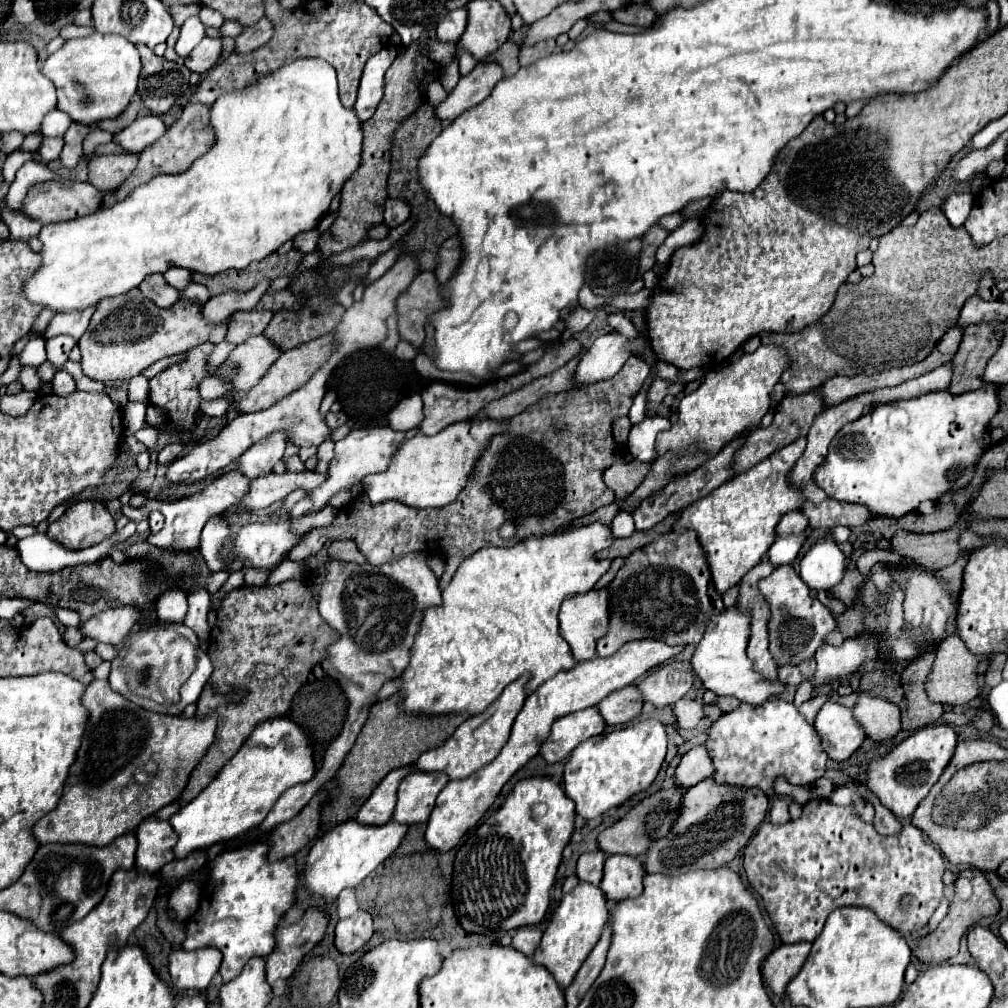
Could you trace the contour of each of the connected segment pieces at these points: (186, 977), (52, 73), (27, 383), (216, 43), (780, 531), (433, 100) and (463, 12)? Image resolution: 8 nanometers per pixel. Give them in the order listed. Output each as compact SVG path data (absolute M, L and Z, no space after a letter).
M215 947L185 951L175 949L169 955L169 973L175 989L183 991L187 987L197 987L199 991L207 989L221 965L221 951Z
M95 31L89 37L65 41L59 51L43 61L41 69L57 87L57 109L67 113L71 121L95 125L101 119L115 119L125 111L131 97L137 93L141 61L135 45L121 35L103 35Z
M23 367L21 375L19 375L19 381L23 383L23 387L27 391L39 391L41 385L43 385L41 377L37 375L37 367Z
M205 37L191 53L185 57L185 67L195 73L207 73L215 67L217 59L221 55L221 39L209 39Z
M789 511L781 517L779 525L777 525L777 537L785 537L785 535L791 535L791 533L803 533L807 529L809 521L805 519L803 511Z
M435 81L435 83L429 85L429 93L427 93L427 101L429 101L429 105L437 107L445 97L447 97L447 91L441 87L439 81Z
M461 7L461 9L453 9L449 11L443 21L437 25L437 37L439 41L451 41L451 43L457 43L463 35L467 27L467 9Z

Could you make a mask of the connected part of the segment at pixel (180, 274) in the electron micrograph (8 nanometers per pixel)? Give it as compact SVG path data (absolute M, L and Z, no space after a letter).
M171 267L171 269L165 273L165 279L167 279L167 283L173 285L175 289L183 291L183 289L191 283L191 271L179 269L179 267Z

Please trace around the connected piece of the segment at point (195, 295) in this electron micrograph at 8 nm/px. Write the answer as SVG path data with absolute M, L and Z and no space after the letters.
M191 283L183 293L181 293L183 299L191 299L191 301L201 301L205 303L209 299L209 291L205 285L197 285L197 283Z

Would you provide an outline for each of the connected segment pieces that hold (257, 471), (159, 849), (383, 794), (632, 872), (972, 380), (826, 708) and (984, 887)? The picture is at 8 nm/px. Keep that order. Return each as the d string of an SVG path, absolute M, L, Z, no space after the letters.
M275 431L273 435L265 437L263 441L255 443L253 447L249 447L239 457L237 467L251 479L267 475L273 471L275 463L281 461L283 451L285 451L285 443L287 443L287 431Z
M147 817L137 827L137 871L159 873L163 865L173 859L173 847L177 843L177 833L173 831L169 821L161 821L157 817Z
M403 767L391 771L373 791L373 795L365 801L365 805L357 813L357 821L363 825L383 825L391 819L393 807L397 805L397 787L399 781L409 775L413 767Z
M611 855L605 861L601 891L609 901L621 901L641 895L645 869L641 859L629 855Z
M993 323L985 325L969 325L965 327L961 347L957 351L959 361L953 363L957 377L949 385L951 393L965 393L983 387L981 371L989 361L989 355L1001 343L1001 327L993 327Z
M831 701L819 709L813 727L821 739L823 751L837 763L847 761L865 739L863 729L853 719L853 709Z
M979 869L961 871L957 875L957 881L955 881L955 895L953 895L953 901L949 905L947 917L939 923L937 931L931 931L929 935L925 935L919 941L919 945L915 947L915 957L921 963L943 963L943 961L955 957L959 953L961 935L965 935L979 919L991 917L997 913L999 913L999 899L993 895L993 889L989 887L985 875Z

